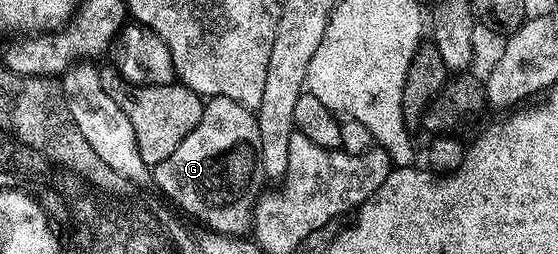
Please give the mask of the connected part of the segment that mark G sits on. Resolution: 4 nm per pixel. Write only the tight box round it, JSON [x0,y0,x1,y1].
[152,95,264,237]

